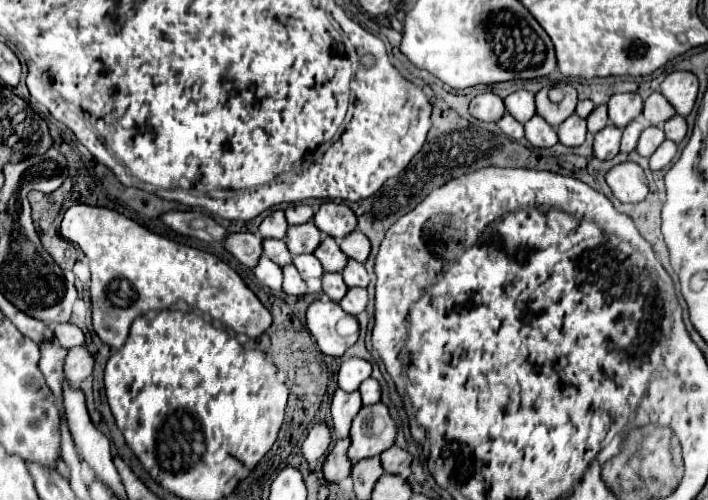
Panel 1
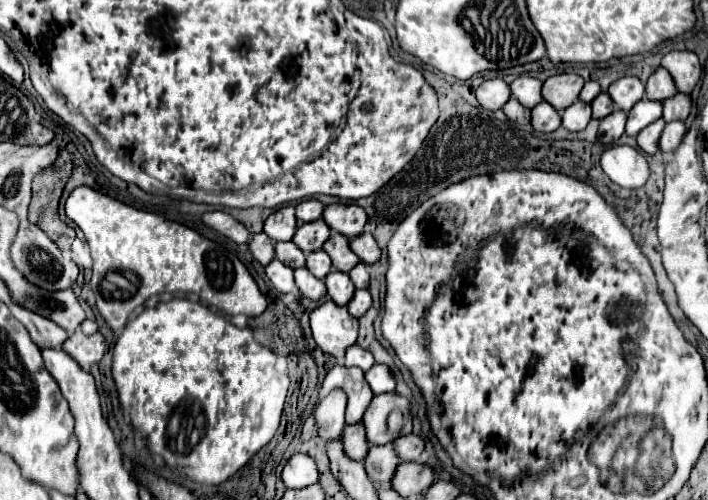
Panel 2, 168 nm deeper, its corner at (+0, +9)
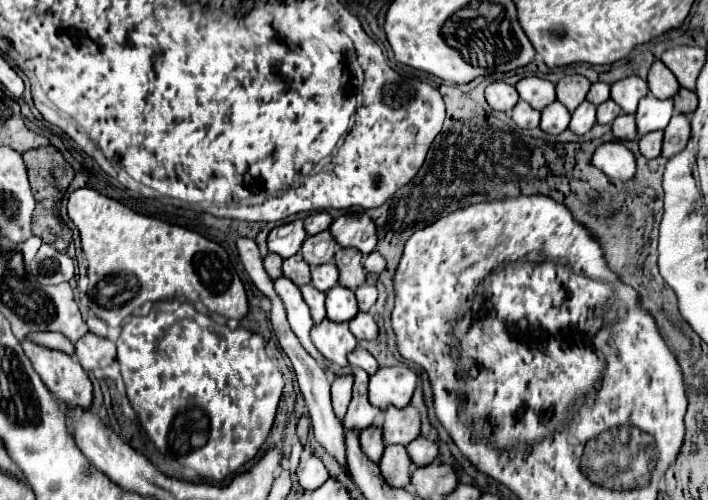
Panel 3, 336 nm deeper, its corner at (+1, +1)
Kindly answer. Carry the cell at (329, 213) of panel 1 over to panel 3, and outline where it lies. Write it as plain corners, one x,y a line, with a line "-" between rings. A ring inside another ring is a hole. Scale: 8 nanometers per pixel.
344,213
336,217
330,225
330,233
340,247
354,247
368,255
376,247
376,225
366,213

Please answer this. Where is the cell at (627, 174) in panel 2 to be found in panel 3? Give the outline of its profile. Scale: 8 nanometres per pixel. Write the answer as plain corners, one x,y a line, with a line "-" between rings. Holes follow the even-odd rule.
618,141
602,143
596,149
596,153
592,157
592,163
614,181
626,183
636,175
636,159
634,159
632,151
626,149

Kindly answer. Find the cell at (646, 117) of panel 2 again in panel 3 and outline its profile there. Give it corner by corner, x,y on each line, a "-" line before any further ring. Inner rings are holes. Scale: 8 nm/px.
648,95
640,101
638,111
636,111
636,127
638,127
638,137
664,129
672,117
672,99
656,99
654,95

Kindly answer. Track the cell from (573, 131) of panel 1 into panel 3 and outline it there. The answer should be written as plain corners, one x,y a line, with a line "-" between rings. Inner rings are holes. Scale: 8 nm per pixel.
584,101
572,113
572,121
570,121
568,129
574,131
576,135
584,135
584,133
588,133
592,129
594,123
596,123
596,107
590,105
588,101

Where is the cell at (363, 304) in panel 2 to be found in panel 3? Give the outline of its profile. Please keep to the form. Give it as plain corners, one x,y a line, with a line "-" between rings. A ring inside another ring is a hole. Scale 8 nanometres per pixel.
358,311
356,317
350,321
350,331
354,333
356,339
374,339
378,333
378,327
374,323
372,313

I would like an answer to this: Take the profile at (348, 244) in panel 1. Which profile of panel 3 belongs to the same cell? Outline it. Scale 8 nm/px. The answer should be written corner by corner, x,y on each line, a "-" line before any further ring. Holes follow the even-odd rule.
372,251
370,255
366,255
366,259
364,259
364,269
366,269
368,273
380,273
384,267
386,267
386,261
382,259
382,255
380,255
378,251

